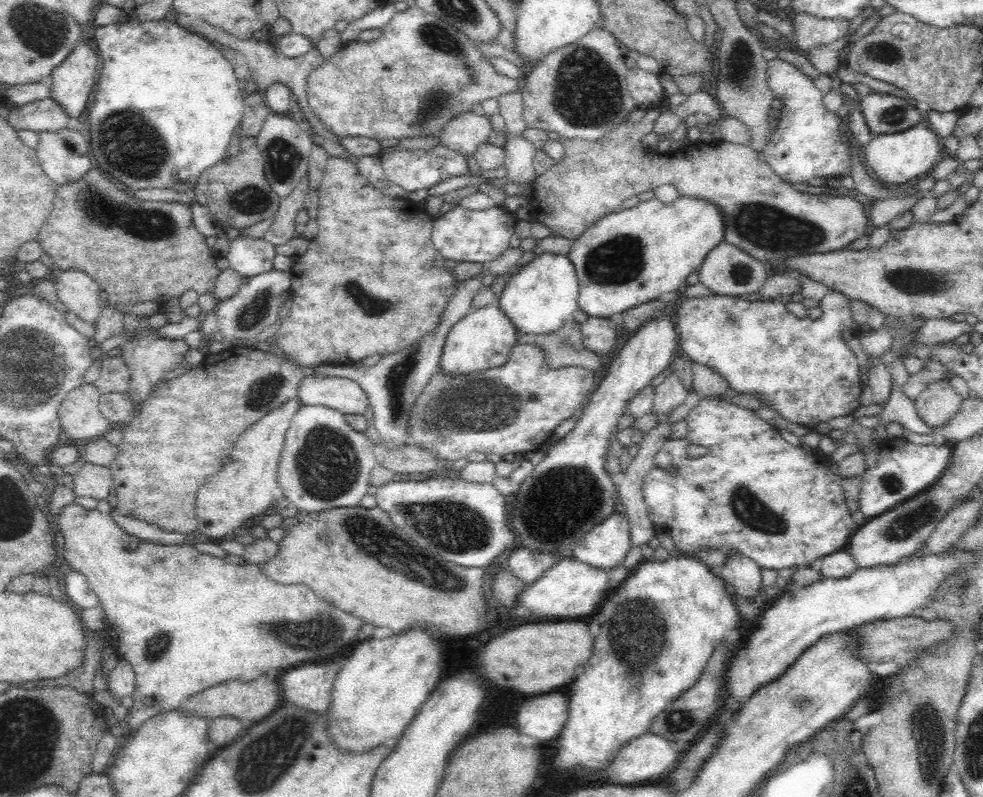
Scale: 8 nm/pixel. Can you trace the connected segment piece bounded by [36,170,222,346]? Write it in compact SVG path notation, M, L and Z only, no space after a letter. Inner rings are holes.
M92 170L80 182L64 184L56 188L56 200L52 214L44 222L38 244L44 254L54 260L54 270L80 270L86 272L104 294L104 310L100 312L100 320L96 322L94 342L100 346L104 340L118 336L124 330L124 320L128 314L116 310L122 304L140 304L144 302L152 310L164 310L168 300L180 300L184 292L214 294L218 276L222 270L218 268L220 254L206 244L206 236L200 234L194 226L194 216L190 204L180 202L146 202L136 200L124 192L124 188L116 188L110 180L106 180L100 170Z

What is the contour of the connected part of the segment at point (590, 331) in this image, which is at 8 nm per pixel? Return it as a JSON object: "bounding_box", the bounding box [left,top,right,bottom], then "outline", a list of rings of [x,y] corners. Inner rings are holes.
{"bounding_box":[580,318,624,358],"outline":[[[588,318],[584,324],[580,324],[582,332],[582,342],[586,350],[594,352],[596,356],[604,358],[610,352],[618,348],[618,342],[624,342],[624,332],[620,330],[618,324],[614,324],[610,318]]]}

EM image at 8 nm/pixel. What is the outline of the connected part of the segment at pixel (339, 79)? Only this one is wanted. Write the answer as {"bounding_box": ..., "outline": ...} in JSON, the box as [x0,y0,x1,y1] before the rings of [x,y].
{"bounding_box":[308,4,520,140],"outline":[[[416,4],[406,12],[394,16],[394,20],[382,30],[374,42],[346,40],[342,50],[324,62],[308,80],[308,104],[318,120],[332,132],[332,136],[356,136],[368,140],[408,140],[408,138],[440,138],[444,126],[464,112],[472,112],[474,104],[482,104],[488,98],[500,98],[520,90],[520,82],[502,76],[492,60],[482,54],[480,44],[470,40],[464,32],[458,32],[446,20],[440,20]]]}

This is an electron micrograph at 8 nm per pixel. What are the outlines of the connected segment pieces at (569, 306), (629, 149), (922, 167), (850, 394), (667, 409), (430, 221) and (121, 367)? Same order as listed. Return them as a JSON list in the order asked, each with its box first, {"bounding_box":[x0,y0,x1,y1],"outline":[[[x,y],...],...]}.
[{"bounding_box":[500,254,580,340],"outline":[[[540,254],[536,260],[518,268],[508,280],[506,288],[500,294],[500,312],[510,320],[510,324],[518,330],[520,340],[528,340],[538,334],[550,334],[568,324],[578,306],[580,286],[578,276],[564,254]]]},{"bounding_box":[530,108,868,262],"outline":[[[658,108],[646,110],[646,116],[640,124],[620,124],[612,130],[604,140],[598,142],[582,142],[582,140],[566,140],[566,160],[562,166],[552,166],[548,172],[534,178],[536,192],[530,196],[530,214],[532,220],[542,222],[544,226],[554,230],[554,236],[564,236],[570,240],[578,240],[592,224],[602,220],[604,216],[620,210],[622,202],[638,196],[642,192],[654,192],[658,186],[672,184],[680,196],[706,200],[714,204],[722,212],[724,220],[724,242],[738,246],[740,250],[752,254],[762,262],[784,262],[794,256],[810,256],[824,252],[838,252],[848,248],[850,242],[864,236],[868,218],[864,216],[864,208],[854,198],[844,196],[816,196],[804,194],[794,188],[794,184],[784,182],[778,174],[774,174],[772,166],[764,160],[760,152],[754,148],[730,144],[730,142],[690,142],[678,152],[650,152],[644,148],[644,138],[652,134],[652,126],[662,112]]]},{"bounding_box":[846,108,942,186],"outline":[[[856,108],[856,110],[850,110],[850,114],[846,116],[846,128],[848,128],[852,142],[856,142],[856,146],[862,148],[866,168],[872,170],[872,174],[878,182],[888,184],[888,186],[890,184],[904,184],[912,178],[926,178],[926,174],[942,158],[942,146],[938,144],[938,134],[928,122],[920,122],[904,132],[874,136],[874,132],[870,132],[870,126],[862,114],[862,108]]]},{"bounding_box":[672,292,862,430],"outline":[[[830,292],[822,302],[820,302],[820,308],[822,308],[822,316],[812,320],[812,318],[796,318],[792,312],[788,312],[786,308],[786,300],[756,300],[756,302],[748,302],[748,300],[736,300],[734,296],[716,296],[716,298],[696,298],[696,300],[690,300],[686,296],[682,296],[678,302],[676,302],[676,308],[672,310],[674,318],[676,318],[676,334],[678,334],[678,346],[684,350],[684,356],[690,358],[694,364],[704,364],[708,368],[712,368],[714,372],[718,372],[726,384],[736,390],[738,394],[746,394],[746,396],[756,396],[762,400],[762,406],[768,406],[772,408],[774,412],[778,412],[784,420],[788,420],[790,424],[798,424],[798,426],[804,426],[804,428],[810,428],[814,430],[812,426],[818,426],[818,424],[824,424],[824,422],[830,422],[838,416],[854,416],[854,412],[860,408],[860,394],[862,394],[862,384],[860,384],[860,366],[858,366],[858,360],[854,356],[854,352],[848,348],[848,344],[844,342],[842,334],[848,332],[848,330],[856,330],[856,320],[852,316],[852,306],[850,306],[850,298],[840,294],[840,292]]]},{"bounding_box":[650,374,690,420],"outline":[[[676,374],[670,376],[670,378],[666,378],[654,390],[656,390],[656,396],[654,396],[654,406],[652,406],[650,414],[658,416],[660,420],[668,418],[680,404],[686,402],[686,398],[690,394],[690,390],[684,388],[682,380]]]},{"bounding_box":[274,158,462,370],"outline":[[[328,158],[328,166],[326,166],[326,174],[324,174],[324,182],[320,192],[320,208],[318,208],[318,226],[320,226],[320,234],[310,240],[310,250],[304,252],[300,258],[296,258],[294,268],[290,270],[292,274],[292,288],[290,288],[290,296],[294,298],[294,308],[290,316],[280,318],[280,322],[284,324],[282,330],[274,336],[274,340],[278,342],[278,348],[282,348],[288,356],[290,356],[290,364],[298,366],[298,368],[306,368],[310,370],[316,364],[342,364],[342,366],[352,366],[362,358],[368,356],[388,356],[394,352],[400,352],[412,344],[416,344],[418,340],[422,340],[428,334],[434,334],[438,324],[442,322],[442,316],[446,312],[446,304],[450,304],[452,296],[458,294],[458,288],[462,284],[462,280],[458,280],[452,272],[452,268],[446,268],[446,258],[436,250],[434,242],[432,242],[432,232],[434,232],[434,218],[430,214],[424,212],[424,208],[420,208],[416,204],[416,218],[410,212],[410,202],[402,200],[402,198],[390,198],[384,192],[378,192],[368,178],[364,178],[358,170],[358,166],[342,160],[342,158]]]},{"bounding_box":[96,356,130,394],"outline":[[[104,356],[100,360],[100,376],[96,380],[96,388],[100,394],[114,394],[114,392],[126,392],[130,382],[130,368],[122,356]]]}]

